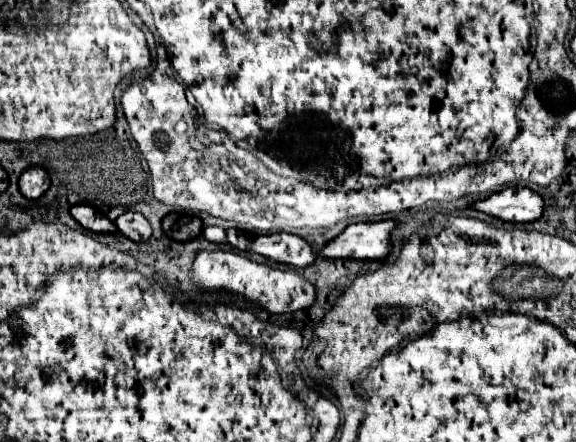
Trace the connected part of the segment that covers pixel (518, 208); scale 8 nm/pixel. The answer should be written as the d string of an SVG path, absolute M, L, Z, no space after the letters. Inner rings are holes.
M504 188L486 200L470 204L470 208L502 222L534 222L542 216L544 200L530 188Z

